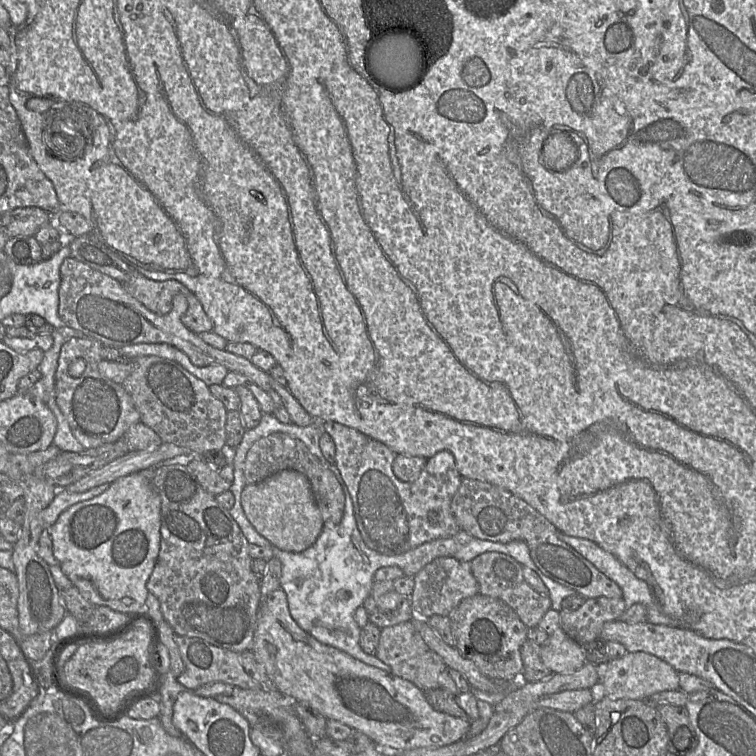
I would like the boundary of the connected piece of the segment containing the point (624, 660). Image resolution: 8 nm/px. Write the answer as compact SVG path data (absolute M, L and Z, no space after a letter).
M627 651L627 653L623 657L611 660L610 663L603 668L600 681L596 685L594 685L591 688L591 690L594 695L594 700L595 700L595 695L604 693L604 695L608 696L611 699L633 699L633 700L646 701L650 696L652 696L653 694L655 694L657 692L677 690L679 688L680 688L679 673L670 664L668 664L667 662L661 660L660 658L658 658L652 654L646 653L646 652L628 652Z

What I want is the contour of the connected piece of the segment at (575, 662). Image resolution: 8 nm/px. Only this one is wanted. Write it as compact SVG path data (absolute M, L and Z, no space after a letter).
M561 627L541 645L540 657L553 674L575 672L587 662L583 645L569 637Z

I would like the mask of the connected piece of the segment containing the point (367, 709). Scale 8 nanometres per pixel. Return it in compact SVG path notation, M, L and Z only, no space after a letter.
M282 588L265 598L258 609L251 652L263 666L268 684L293 702L307 704L327 719L337 720L366 734L376 747L398 753L419 747L439 748L463 739L471 720L438 712L427 702L424 693L412 682L379 668L369 666L344 651L325 645L305 632L290 615L287 597Z

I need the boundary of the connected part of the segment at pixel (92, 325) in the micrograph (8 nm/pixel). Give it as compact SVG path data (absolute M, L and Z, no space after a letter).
M73 257L64 259L60 267L60 277L59 317L66 326L100 341L104 347L119 349L133 344L166 343L183 351L198 367L223 365L228 371L247 376L264 391L272 389L269 373L254 366L250 360L242 356L209 345L182 323L181 316L188 309L184 295L175 295L172 310L166 315L158 315L132 297L118 280L92 269Z

